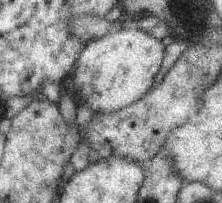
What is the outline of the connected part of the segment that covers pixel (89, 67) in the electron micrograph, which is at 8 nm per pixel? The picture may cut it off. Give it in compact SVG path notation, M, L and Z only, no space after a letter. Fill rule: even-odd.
M138 29L110 32L98 40L85 43L78 57L73 80L77 106L88 106L94 113L118 112L134 104L152 87L154 76L160 70L166 47L161 40Z

